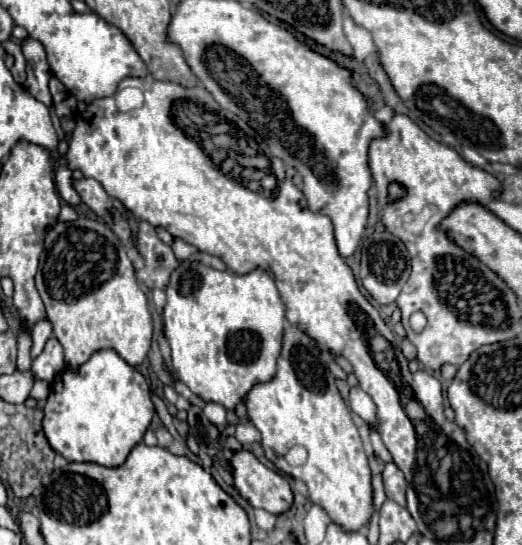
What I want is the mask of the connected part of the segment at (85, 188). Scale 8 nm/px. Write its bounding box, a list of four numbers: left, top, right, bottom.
[72,177,112,221]

